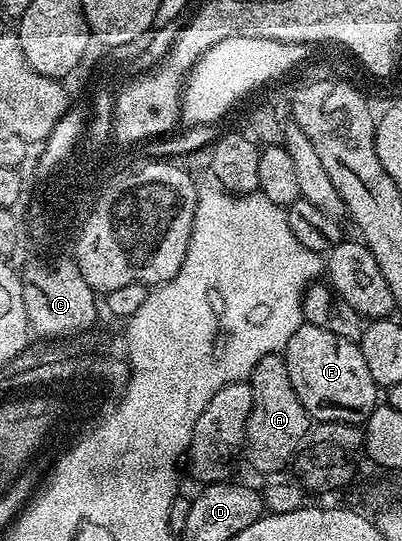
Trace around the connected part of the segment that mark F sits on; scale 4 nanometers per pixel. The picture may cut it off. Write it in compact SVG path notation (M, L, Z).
M304 323L290 337L282 354L290 373L290 385L294 385L298 401L302 401L313 420L362 425L378 405L378 388L374 377L370 377L370 369L366 369L359 342Z

